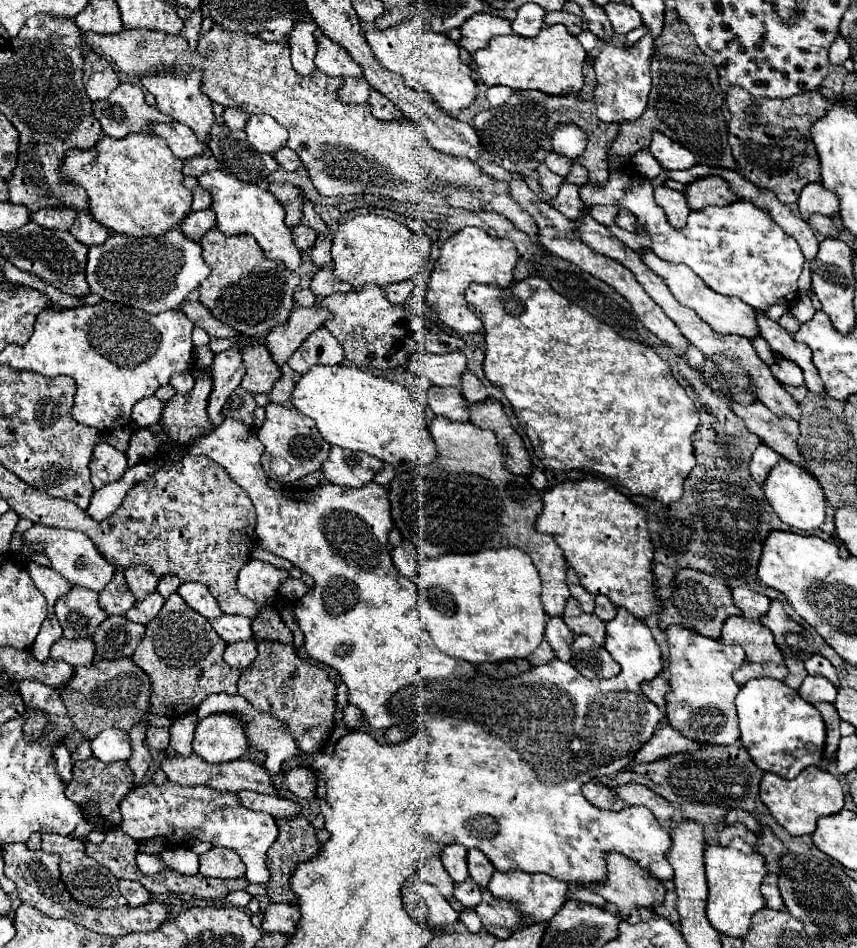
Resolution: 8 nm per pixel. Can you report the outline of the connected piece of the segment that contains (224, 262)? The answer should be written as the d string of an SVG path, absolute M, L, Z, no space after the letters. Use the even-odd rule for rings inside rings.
M214 227L202 241L202 259L210 265L212 273L200 285L200 301L212 311L212 315L238 333L248 337L266 337L272 327L284 323L294 307L292 295L300 283L300 277L290 271L282 261L264 257L256 239L248 233L224 237Z

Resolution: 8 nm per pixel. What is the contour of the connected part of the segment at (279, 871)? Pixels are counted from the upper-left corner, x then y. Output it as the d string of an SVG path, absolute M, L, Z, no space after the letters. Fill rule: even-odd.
M296 815L292 821L278 821L278 829L280 829L280 835L274 841L274 845L268 849L266 865L270 869L270 881L266 883L266 889L272 903L296 903L296 893L292 893L290 889L290 877L300 863L314 859L320 847L316 841L316 831L312 829L312 825L304 815Z

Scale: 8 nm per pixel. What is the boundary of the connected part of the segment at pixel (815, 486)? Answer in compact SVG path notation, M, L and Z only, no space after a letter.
M778 461L770 473L768 479L762 485L766 501L772 505L774 513L778 515L778 519L794 529L802 529L802 531L812 531L818 529L824 523L824 517L828 513L828 501L824 497L824 491L818 483L818 479L814 475L810 475L808 471L800 469L798 465L790 463L790 461Z

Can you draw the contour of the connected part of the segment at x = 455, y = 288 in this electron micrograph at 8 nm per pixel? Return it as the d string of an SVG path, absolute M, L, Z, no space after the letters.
M466 227L444 241L442 255L436 261L430 277L428 305L438 315L438 319L458 333L478 333L482 331L482 321L468 309L464 291L470 283L498 283L510 285L514 279L514 267L518 253L508 237L490 237L478 227Z

